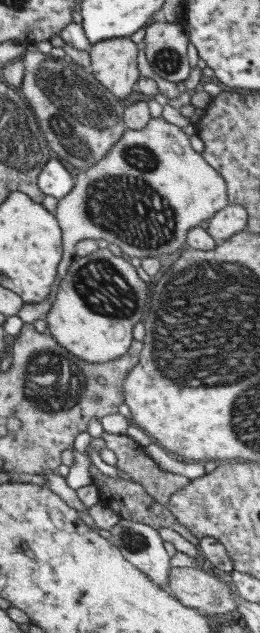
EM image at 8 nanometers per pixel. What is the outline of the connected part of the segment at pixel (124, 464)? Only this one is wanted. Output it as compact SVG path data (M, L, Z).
M102 432L100 437L105 447L115 454L117 471L139 484L159 506L165 508L169 496L189 484L187 478L157 468L157 464L144 452L144 447L125 434Z

